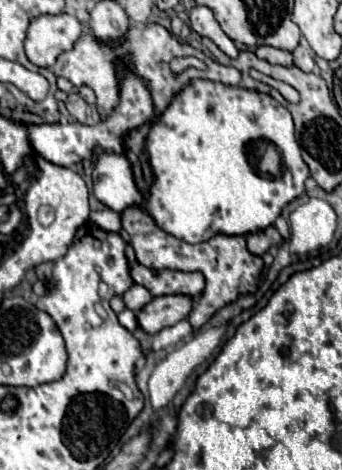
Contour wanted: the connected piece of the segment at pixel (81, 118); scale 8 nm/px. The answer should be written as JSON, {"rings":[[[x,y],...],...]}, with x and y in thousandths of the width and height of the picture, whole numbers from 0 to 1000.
{"rings":[[[205,196],[205,200],[199,200],[193,234],[199,234],[228,260],[251,260],[251,230],[257,230],[257,221],[251,221],[222,196]]]}

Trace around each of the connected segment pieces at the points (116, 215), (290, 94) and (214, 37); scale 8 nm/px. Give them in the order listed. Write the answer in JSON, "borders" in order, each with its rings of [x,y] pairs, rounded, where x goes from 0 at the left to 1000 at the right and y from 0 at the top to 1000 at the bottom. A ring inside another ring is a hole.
{"borders":[[[[310,443],[292,451],[269,451],[263,472],[292,481],[310,494],[351,494],[351,451],[339,451],[339,447]]],[[[734,147],[728,157],[740,168],[763,172],[804,187],[842,217],[851,217],[851,219],[874,217],[877,206],[871,196],[860,187],[854,187],[848,181],[813,170],[804,170],[743,147]]],[[[573,13],[561,26],[556,26],[556,55],[573,72],[585,77],[602,77],[614,81],[626,94],[637,94],[637,102],[673,119],[673,123],[696,123],[696,102],[684,98],[684,89],[649,68],[649,60],[637,55],[626,30],[614,17],[596,17],[596,13]]]]}

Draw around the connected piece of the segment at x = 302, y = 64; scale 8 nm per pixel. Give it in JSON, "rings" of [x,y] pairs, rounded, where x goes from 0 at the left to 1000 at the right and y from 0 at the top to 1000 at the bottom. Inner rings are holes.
{"rings":[[[889,81],[877,89],[877,98],[854,111],[854,119],[860,119],[860,140],[871,140],[883,153],[918,153],[918,140],[924,140],[918,111]]]}

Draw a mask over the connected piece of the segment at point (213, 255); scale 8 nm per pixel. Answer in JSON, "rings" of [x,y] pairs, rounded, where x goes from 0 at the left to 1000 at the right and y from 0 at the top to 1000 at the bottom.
{"rings":[[[386,438],[357,451],[357,485],[380,498],[380,519],[398,532],[398,553],[444,574],[532,574],[532,579],[591,579],[602,591],[602,613],[585,638],[567,643],[567,660],[550,672],[561,702],[585,702],[643,655],[678,647],[708,626],[743,626],[754,617],[754,596],[772,570],[760,545],[743,545],[719,528],[713,502],[626,502],[591,519],[550,519],[503,498],[485,498],[421,438]]]}

